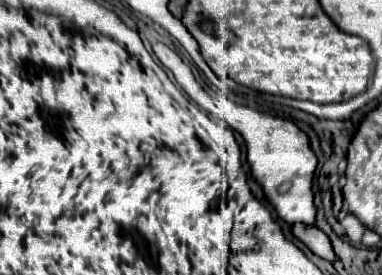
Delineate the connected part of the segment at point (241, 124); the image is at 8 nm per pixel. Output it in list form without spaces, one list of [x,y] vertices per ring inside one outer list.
[[[153,42],[153,52],[159,58],[159,62],[169,68],[175,76],[175,80],[181,84],[181,88],[207,112],[215,114],[217,118],[225,120],[233,130],[237,130],[245,144],[247,144],[247,162],[251,168],[253,178],[261,184],[267,200],[275,206],[281,220],[295,224],[315,224],[315,206],[313,206],[313,192],[311,192],[311,180],[313,172],[317,168],[317,158],[309,146],[309,138],[305,132],[301,132],[293,122],[275,118],[257,110],[251,110],[247,106],[239,106],[231,102],[229,98],[213,98],[209,96],[199,82],[195,80],[193,72],[183,64],[183,60],[165,44]]]

